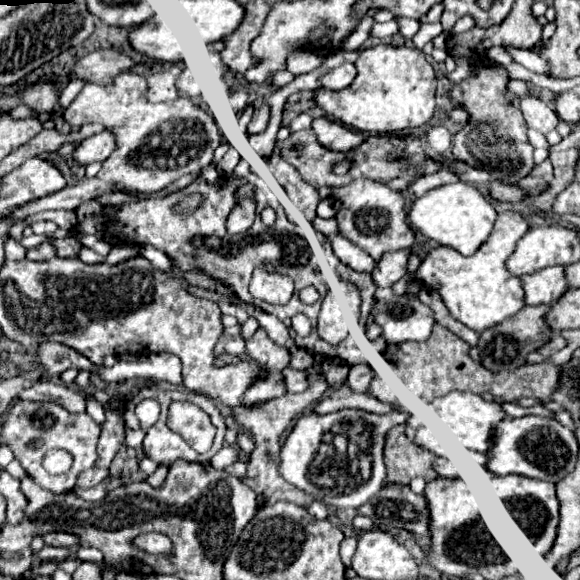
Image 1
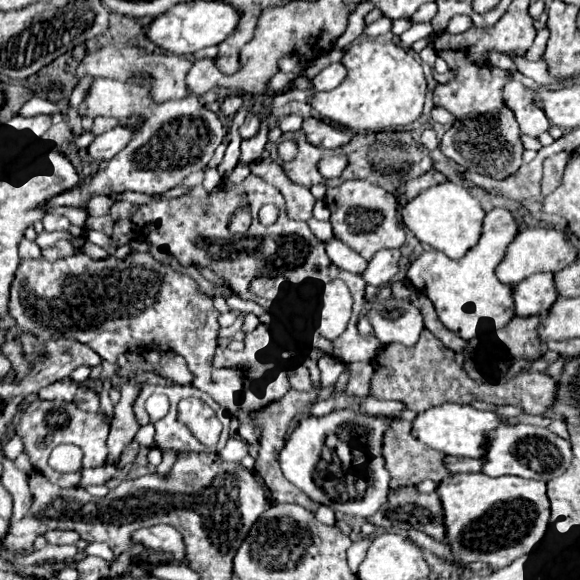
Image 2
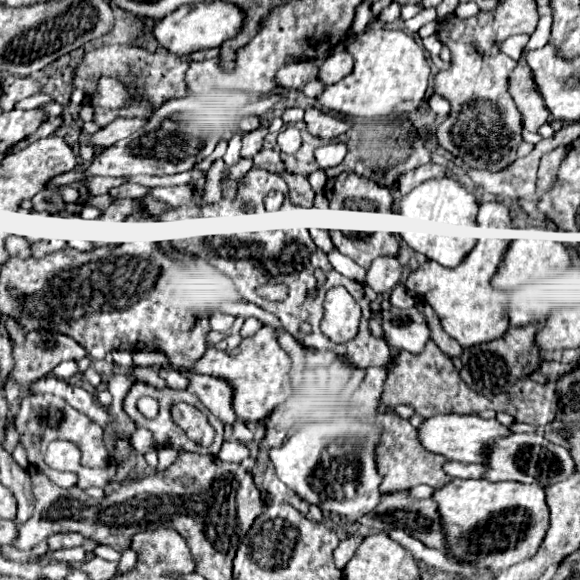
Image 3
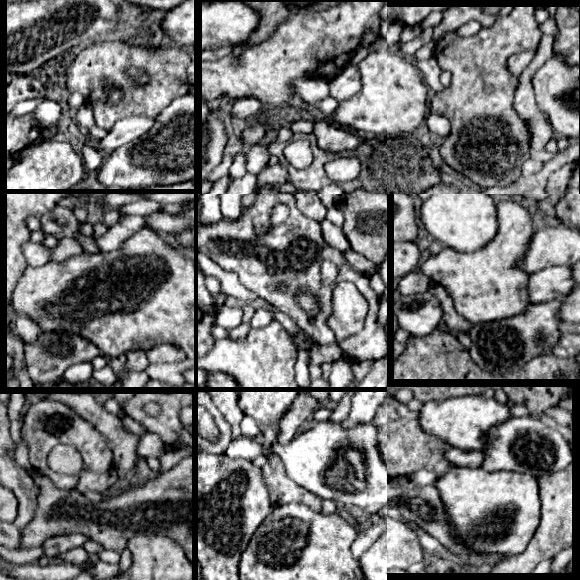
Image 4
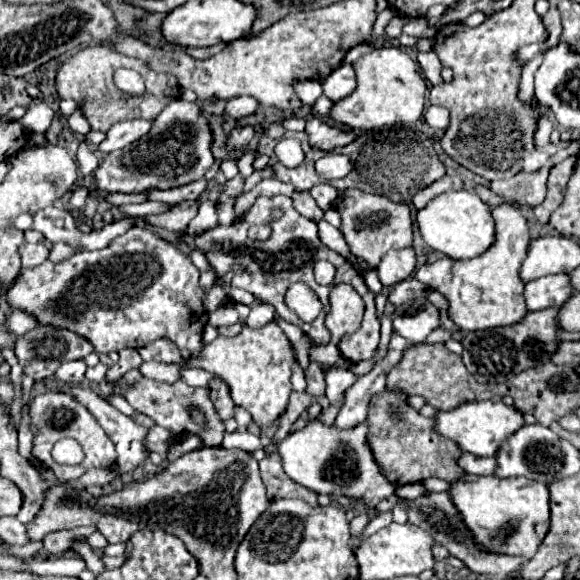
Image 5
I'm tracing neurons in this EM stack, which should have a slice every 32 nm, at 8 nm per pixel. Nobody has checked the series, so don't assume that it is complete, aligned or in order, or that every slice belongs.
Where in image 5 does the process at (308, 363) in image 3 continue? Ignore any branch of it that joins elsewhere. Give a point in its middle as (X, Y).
(330, 354)

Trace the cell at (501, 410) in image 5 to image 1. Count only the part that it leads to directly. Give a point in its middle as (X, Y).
(461, 420)

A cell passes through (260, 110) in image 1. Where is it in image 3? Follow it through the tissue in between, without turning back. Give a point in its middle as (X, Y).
(249, 125)

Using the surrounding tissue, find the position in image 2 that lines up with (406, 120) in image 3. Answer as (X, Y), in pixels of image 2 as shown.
(406, 129)

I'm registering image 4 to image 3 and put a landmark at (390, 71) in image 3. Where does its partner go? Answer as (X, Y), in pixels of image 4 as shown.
(388, 95)

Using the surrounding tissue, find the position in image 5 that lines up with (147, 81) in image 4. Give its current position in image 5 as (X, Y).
(141, 86)

